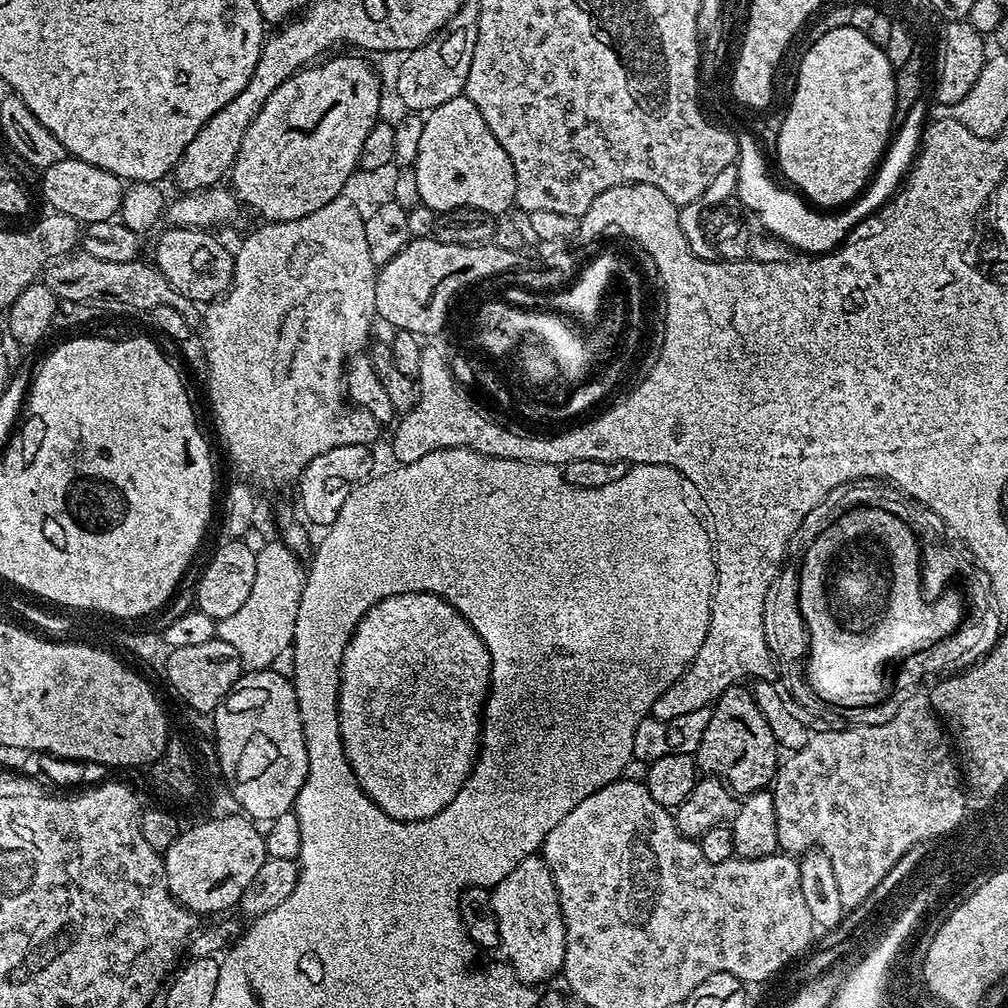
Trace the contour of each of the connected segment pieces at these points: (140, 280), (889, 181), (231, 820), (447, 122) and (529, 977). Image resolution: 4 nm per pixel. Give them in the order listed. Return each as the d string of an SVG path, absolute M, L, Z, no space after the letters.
M83 250L75 254L61 256L59 260L48 265L42 273L43 283L56 295L57 301L84 302L95 304L105 300L116 308L129 308L132 312L150 314L158 306L170 306L170 310L178 310L182 318L186 318L189 326L196 326L202 320L202 308L199 303L186 294L178 294L170 282L166 282L166 274L156 269L155 263L147 259L130 262L102 262L102 258L94 258Z
M921 102L910 109L910 114L906 114L906 122L895 129L872 179L868 181L867 188L851 204L841 207L839 210L817 210L810 206L805 197L795 191L789 190L787 187L779 188L768 177L768 164L764 161L766 152L758 143L756 136L749 134L749 136L743 137L741 135L738 140L738 155L735 162L735 195L738 197L739 203L749 213L752 211L765 228L774 235L804 251L801 253L817 256L835 251L852 234L850 233L852 228L858 225L860 220L866 219L875 208L882 207L895 192L897 195L902 181L907 177L918 155L922 129L926 124L924 115L928 112L926 104Z
M243 814L202 820L193 828L185 827L162 854L168 889L182 907L197 914L235 909L250 882L254 882L254 874L262 870L269 857L264 845L265 833Z
M463 94L442 102L442 106L424 116L414 171L419 203L438 214L473 208L496 218L507 213L516 202L514 166L506 150L498 146L498 138L490 134L490 126L478 114L478 106Z
M527 856L491 889L491 906L498 918L500 950L524 984L533 986L561 973L565 958L565 922L553 875L543 857Z

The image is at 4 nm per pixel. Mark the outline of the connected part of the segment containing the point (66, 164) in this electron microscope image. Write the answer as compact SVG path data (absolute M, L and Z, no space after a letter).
M66 158L62 162L54 162L54 166L43 169L41 176L44 177L40 180L40 188L44 191L44 200L49 204L49 209L52 212L61 212L70 218L79 220L81 225L103 225L105 222L111 221L122 206L125 181L110 174L110 170L90 166L90 162Z

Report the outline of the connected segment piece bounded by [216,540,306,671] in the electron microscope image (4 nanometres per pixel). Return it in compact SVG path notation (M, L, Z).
M281 540L267 541L255 558L253 589L246 603L235 614L216 623L217 639L234 646L241 665L249 671L265 671L289 651L298 616L298 603L306 572L301 559Z

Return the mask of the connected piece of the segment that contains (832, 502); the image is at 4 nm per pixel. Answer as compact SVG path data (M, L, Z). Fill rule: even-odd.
M875 476L858 478L850 482L842 482L842 486L834 486L834 490L830 490L830 494L826 494L826 498L822 498L822 502L818 502L818 506L814 506L814 510L810 510L806 518L802 518L802 526L798 526L798 530L794 530L794 534L788 539L788 556L803 557L810 542L814 542L814 538L818 538L818 534L822 534L826 526L834 526L834 522L838 522L842 514L861 505L865 508L886 510L889 514L898 514L898 518L902 518L902 522L906 522L906 526L910 526L910 530L914 530L914 534L920 540L923 575L940 572L947 578L960 576L961 582L964 583L962 596L970 609L970 614L965 615L955 632L950 633L942 642L926 649L924 653L915 652L908 656L899 665L900 698L905 701L921 695L933 678L947 677L957 670L963 670L975 664L976 661L984 659L985 649L991 650L1000 640L1002 617L998 610L998 598L994 598L994 586L990 586L990 574L986 574L986 570L982 570L982 566L976 563L974 554L969 548L950 539L950 533L944 527L943 521L933 516L925 504L913 502L904 496L900 488L885 480L877 480ZM980 639L984 639L985 649L983 650L976 648L980 644Z

